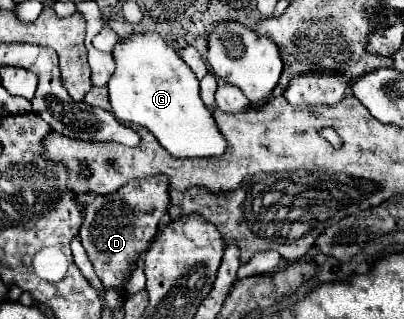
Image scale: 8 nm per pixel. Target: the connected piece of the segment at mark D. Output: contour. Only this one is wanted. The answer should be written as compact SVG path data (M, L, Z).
M162 174L148 176L146 190L142 188L142 184L124 184L116 192L96 196L94 202L86 204L80 238L86 248L88 260L92 262L96 276L102 280L106 290L118 290L128 282L130 274L136 270L136 260L146 252L152 238L156 236L168 204L168 176Z

